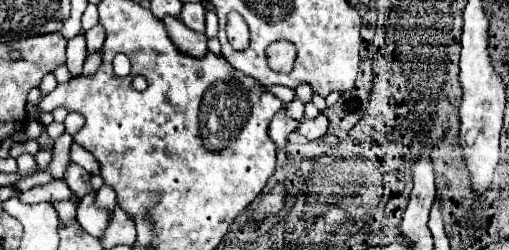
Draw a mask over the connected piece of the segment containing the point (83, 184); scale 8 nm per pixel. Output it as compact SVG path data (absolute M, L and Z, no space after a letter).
M70 161L66 171L64 171L64 181L68 183L68 187L76 193L76 195L86 195L92 191L90 187L90 173L86 173L84 167L80 167L78 163Z

